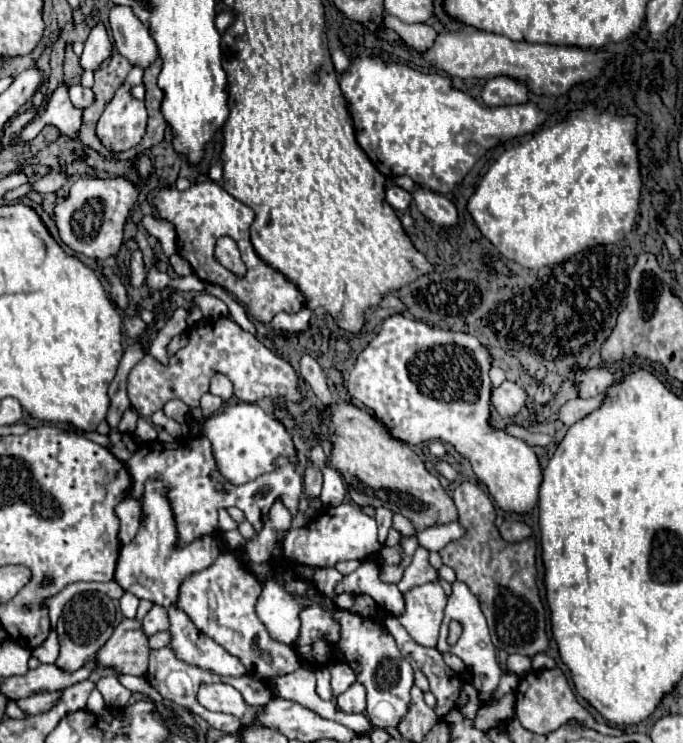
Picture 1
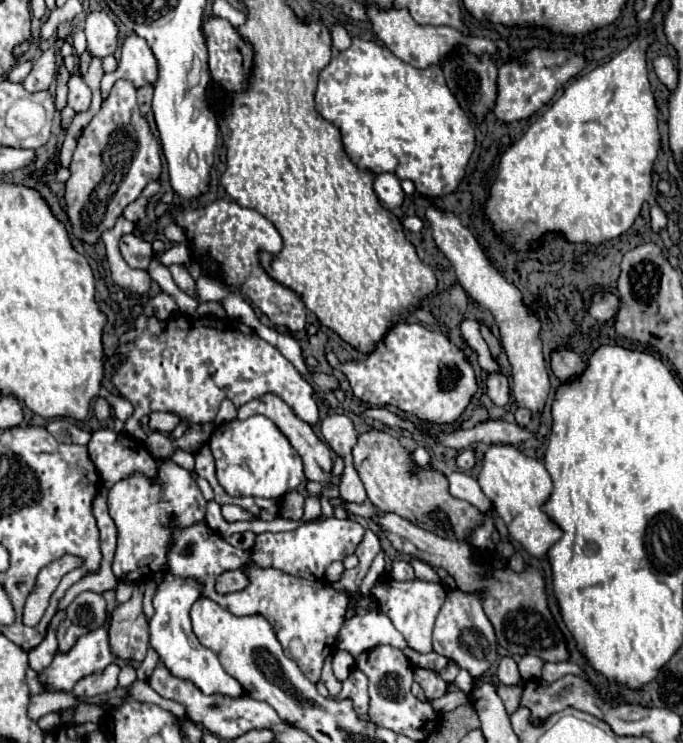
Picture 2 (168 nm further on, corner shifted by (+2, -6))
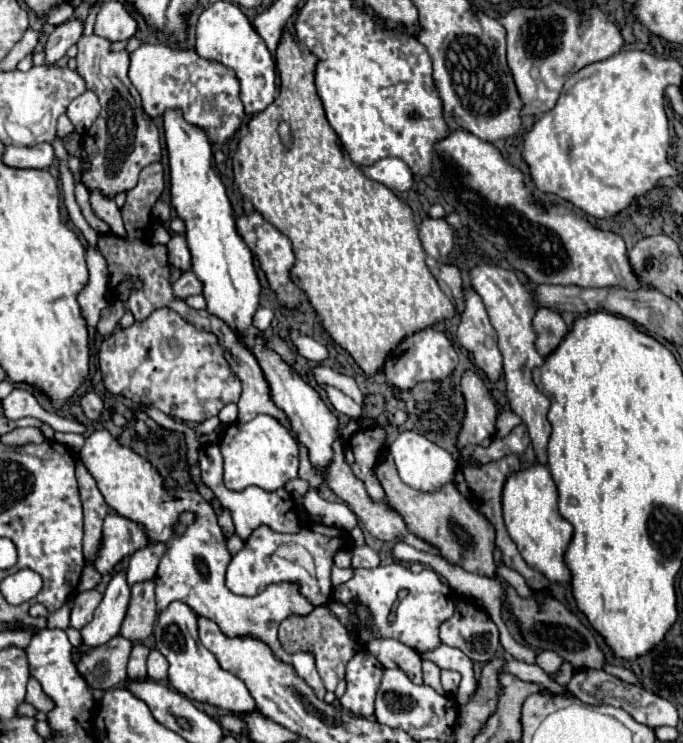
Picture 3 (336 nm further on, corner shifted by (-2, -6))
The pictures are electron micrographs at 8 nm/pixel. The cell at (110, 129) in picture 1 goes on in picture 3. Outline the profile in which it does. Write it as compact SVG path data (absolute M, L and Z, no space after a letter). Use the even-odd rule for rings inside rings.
M90 35L90 37L80 37L78 41L78 75L86 81L86 87L92 89L102 105L102 113L98 115L98 119L94 121L94 125L88 129L88 133L82 137L82 147L86 151L86 169L82 169L80 173L80 183L88 189L88 191L100 191L104 197L114 199L118 193L126 193L130 189L136 187L138 183L138 175L144 167L148 167L150 163L160 161L162 157L162 147L160 147L160 133L158 127L154 125L154 121L146 115L146 111L142 109L142 101L138 91L134 89L134 85L128 79L128 53L120 51L120 53L112 53L110 51L110 43L108 39L100 39L98 35Z

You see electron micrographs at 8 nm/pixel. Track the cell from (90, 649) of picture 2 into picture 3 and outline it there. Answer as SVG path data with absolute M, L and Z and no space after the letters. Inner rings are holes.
M116 571L104 593L102 603L94 613L94 619L80 631L82 643L72 649L74 663L78 663L78 659L84 653L108 643L112 637L118 635L122 619L126 615L128 599L130 599L130 587L126 583L126 575L124 571Z

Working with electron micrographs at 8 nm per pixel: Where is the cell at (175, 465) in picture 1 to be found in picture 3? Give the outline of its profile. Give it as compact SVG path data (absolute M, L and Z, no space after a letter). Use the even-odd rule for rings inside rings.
M110 513L104 519L104 551L100 551L100 559L96 559L96 569L102 575L112 575L124 559L132 557L146 545L148 535L138 523L118 513Z

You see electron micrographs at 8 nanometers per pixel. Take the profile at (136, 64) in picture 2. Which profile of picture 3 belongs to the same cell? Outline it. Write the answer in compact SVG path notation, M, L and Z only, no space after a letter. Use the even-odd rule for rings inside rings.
M142 43L130 53L128 77L142 97L144 111L154 119L168 107L180 107L188 123L204 127L212 143L224 143L240 127L244 107L238 97L240 85L232 69L200 59L196 51L170 49L160 43Z

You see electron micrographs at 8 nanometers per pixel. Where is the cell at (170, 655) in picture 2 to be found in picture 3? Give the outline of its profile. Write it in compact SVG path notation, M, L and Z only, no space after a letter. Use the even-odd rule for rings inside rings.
M172 601L160 615L154 625L154 639L156 649L168 659L168 683L172 689L188 697L190 701L208 703L222 711L254 711L256 703L246 689L246 685L232 673L224 671L218 663L218 659L200 643L198 639L198 625L196 625L196 613L182 601Z

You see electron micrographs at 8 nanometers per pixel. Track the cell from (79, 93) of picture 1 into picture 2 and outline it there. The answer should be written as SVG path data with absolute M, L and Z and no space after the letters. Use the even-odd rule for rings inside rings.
M72 73L68 79L68 107L72 107L76 113L88 111L90 99L92 99L92 93L88 85L80 79L80 75Z

